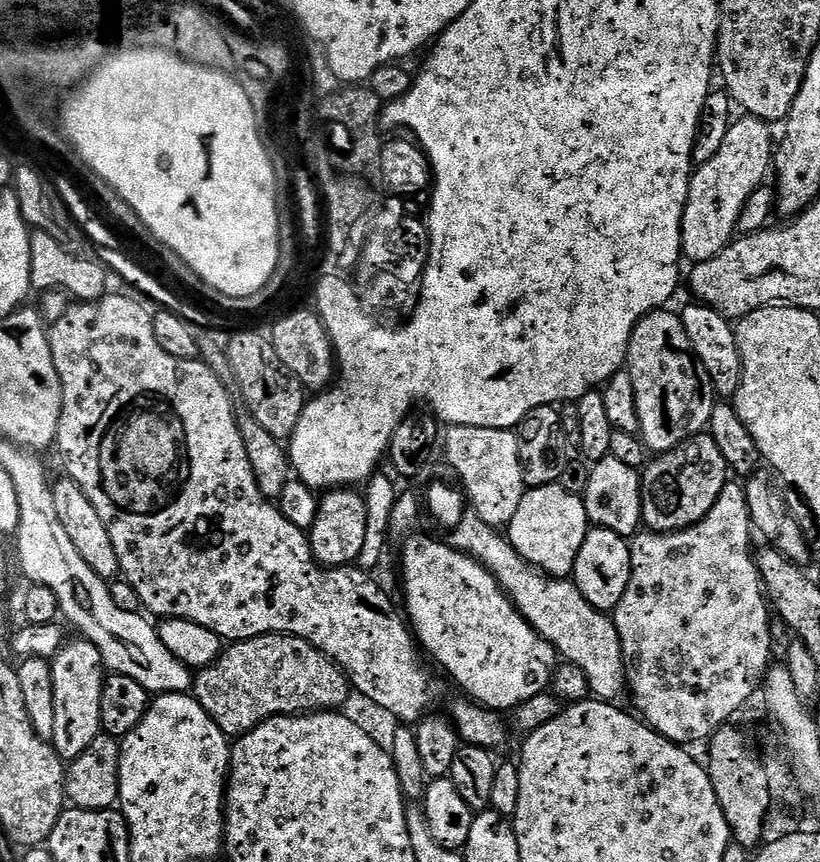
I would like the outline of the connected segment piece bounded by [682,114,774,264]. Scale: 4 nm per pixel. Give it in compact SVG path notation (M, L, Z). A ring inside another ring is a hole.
M747 114L733 119L730 130L722 142L722 150L710 158L710 162L699 165L692 173L690 190L688 191L688 201L686 210L682 218L682 252L685 257L688 256L692 262L701 264L710 258L714 258L723 248L732 243L738 232L740 215L754 190L758 190L769 179L770 169L774 164L774 136L769 121L760 120L757 116Z

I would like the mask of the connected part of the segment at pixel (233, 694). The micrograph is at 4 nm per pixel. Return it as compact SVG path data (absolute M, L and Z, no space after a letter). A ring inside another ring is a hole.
M283 634L255 636L249 640L229 643L213 664L199 669L194 676L196 701L230 738L244 736L250 729L257 728L272 716L295 716L343 709L343 704L348 700L348 692L350 693L348 677L330 657L302 638Z

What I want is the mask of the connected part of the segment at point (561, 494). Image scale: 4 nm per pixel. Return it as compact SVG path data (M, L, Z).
M557 482L525 491L518 511L506 526L506 535L514 550L518 550L526 562L550 577L568 578L574 570L578 550L582 550L582 542L586 542L589 527L583 499L570 494L570 490Z

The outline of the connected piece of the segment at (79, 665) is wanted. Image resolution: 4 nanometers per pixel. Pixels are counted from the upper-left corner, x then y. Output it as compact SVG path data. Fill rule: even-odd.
M69 639L50 661L54 678L54 738L50 743L65 762L78 758L102 732L100 703L106 679L104 659L91 640L75 639Z

